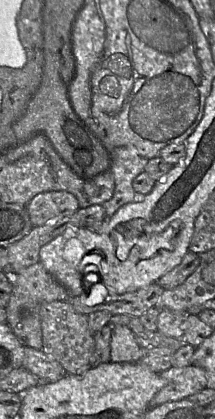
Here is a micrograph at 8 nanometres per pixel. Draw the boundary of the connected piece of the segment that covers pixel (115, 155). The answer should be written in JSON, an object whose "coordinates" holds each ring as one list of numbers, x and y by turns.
{"coordinates":[[117,147,110,152,110,156,115,189,112,198,102,204,106,218,112,217,124,205,137,201,139,194,134,191,132,183,148,162,134,147]]}

